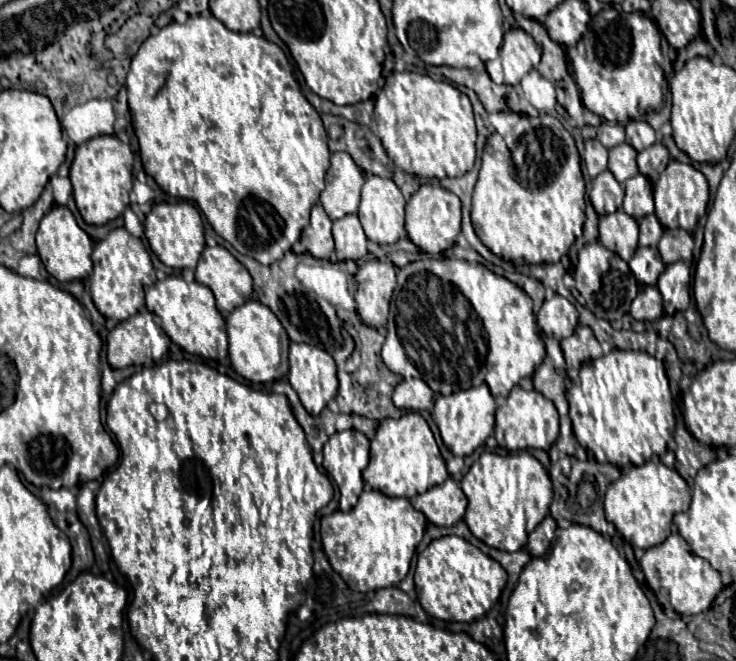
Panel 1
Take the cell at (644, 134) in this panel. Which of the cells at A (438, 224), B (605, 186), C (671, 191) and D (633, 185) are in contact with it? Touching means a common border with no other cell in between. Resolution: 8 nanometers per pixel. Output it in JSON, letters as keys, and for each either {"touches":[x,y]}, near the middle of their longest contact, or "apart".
{"A":"apart","B":"apart","C":"apart","D":"apart"}

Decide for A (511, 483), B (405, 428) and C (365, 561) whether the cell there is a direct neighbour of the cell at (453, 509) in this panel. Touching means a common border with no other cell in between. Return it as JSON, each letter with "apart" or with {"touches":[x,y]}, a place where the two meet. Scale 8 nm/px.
{"A":{"touches":[465,497]},"B":{"touches":[430,488]},"C":{"touches":[419,511]}}

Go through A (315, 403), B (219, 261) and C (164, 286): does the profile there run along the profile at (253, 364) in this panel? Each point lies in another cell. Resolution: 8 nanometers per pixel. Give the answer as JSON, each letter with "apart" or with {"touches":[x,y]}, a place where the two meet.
{"A":{"touches":[288,360]},"B":{"touches":[238,306]},"C":{"touches":[227,339]}}

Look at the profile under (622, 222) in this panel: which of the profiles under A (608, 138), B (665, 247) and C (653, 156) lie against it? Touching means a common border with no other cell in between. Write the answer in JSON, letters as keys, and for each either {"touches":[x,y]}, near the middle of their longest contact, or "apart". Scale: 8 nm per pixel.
{"A":"apart","B":"apart","C":"apart"}

